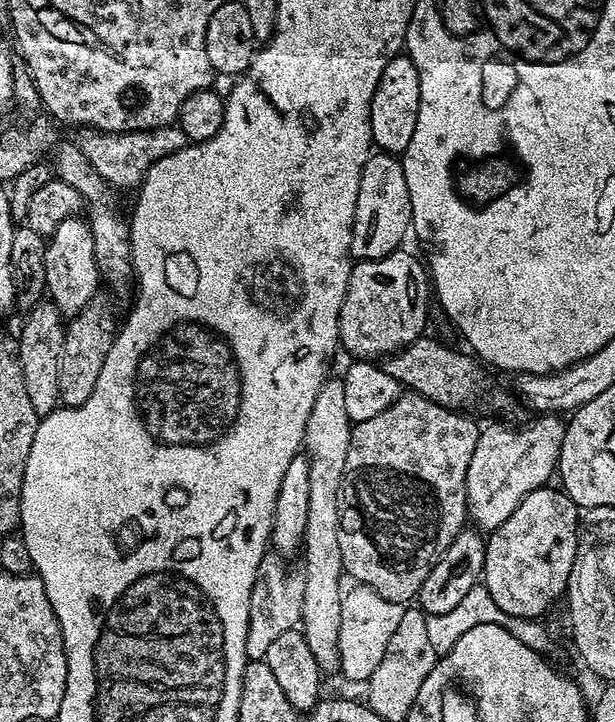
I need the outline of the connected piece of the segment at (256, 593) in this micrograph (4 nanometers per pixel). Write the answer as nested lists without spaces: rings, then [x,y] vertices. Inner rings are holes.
[[[265,554],[254,578],[254,590],[250,594],[250,618],[246,630],[246,654],[249,660],[262,660],[281,634],[300,624],[302,598],[304,597],[304,573],[288,572],[285,561],[276,554]]]

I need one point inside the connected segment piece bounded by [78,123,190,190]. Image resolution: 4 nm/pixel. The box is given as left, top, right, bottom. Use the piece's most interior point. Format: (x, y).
(122, 158)

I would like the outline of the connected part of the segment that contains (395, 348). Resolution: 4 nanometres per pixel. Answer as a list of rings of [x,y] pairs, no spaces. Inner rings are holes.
[[[397,250],[391,252],[386,258],[378,258],[377,260],[362,260],[352,265],[352,273],[350,274],[350,286],[346,286],[346,298],[342,302],[342,310],[340,311],[340,321],[338,322],[338,330],[340,331],[339,347],[344,348],[352,355],[352,358],[383,358],[391,356],[405,348],[410,342],[414,342],[419,336],[425,335],[428,324],[428,296],[430,300],[430,273],[422,263],[419,255],[411,256],[405,250]]]

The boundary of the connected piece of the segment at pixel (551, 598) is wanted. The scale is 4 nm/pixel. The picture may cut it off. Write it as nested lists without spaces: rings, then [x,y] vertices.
[[[545,486],[531,492],[520,503],[518,510],[514,510],[514,514],[510,514],[510,518],[506,518],[506,522],[502,522],[502,526],[494,529],[487,537],[482,587],[490,594],[490,598],[494,598],[494,602],[498,602],[500,609],[506,610],[506,614],[523,620],[543,617],[543,612],[550,611],[552,603],[567,593],[568,575],[574,566],[580,518],[581,513],[576,503],[563,490],[556,486]]]

